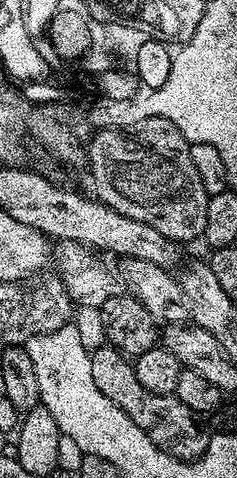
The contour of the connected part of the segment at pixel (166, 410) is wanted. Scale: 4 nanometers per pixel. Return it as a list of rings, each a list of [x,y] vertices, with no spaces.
[[[102,347],[91,352],[93,382],[97,382],[97,390],[101,390],[105,398],[109,398],[118,408],[125,410],[125,414],[129,414],[129,418],[133,418],[133,422],[137,422],[137,426],[141,426],[141,430],[149,434],[153,446],[157,446],[165,454],[186,461],[203,456],[209,436],[208,433],[203,433],[197,413],[189,410],[189,406],[185,406],[185,402],[181,402],[176,395],[151,394],[149,390],[145,390],[145,386],[141,386],[141,382],[137,380],[135,365],[130,359],[116,348]]]

